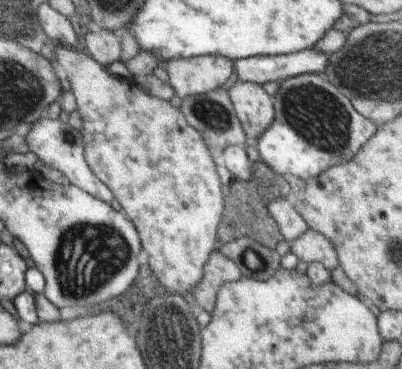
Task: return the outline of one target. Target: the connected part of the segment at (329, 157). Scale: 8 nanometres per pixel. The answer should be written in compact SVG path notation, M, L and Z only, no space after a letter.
M306 73L279 83L279 92L273 98L273 123L252 143L259 151L260 161L275 171L279 178L293 174L309 182L326 169L352 160L378 130L371 120L357 112L335 84L323 80L319 73Z

